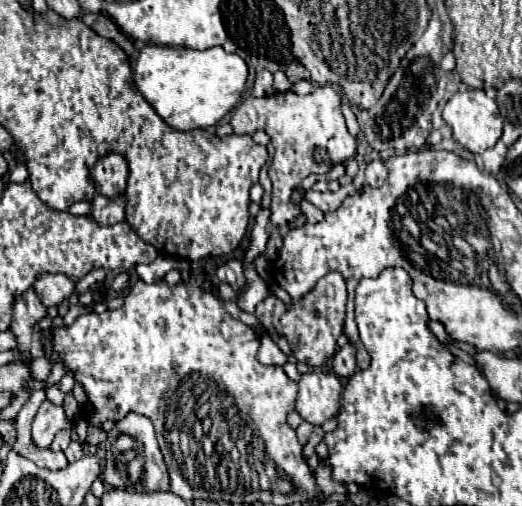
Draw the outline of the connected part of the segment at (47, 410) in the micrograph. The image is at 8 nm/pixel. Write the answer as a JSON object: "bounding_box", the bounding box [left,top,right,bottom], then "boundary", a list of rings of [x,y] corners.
{"bounding_box":[32,401,70,449],"boundary":[[[44,401],[32,423],[32,441],[38,449],[48,449],[50,443],[54,441],[54,435],[60,429],[68,429],[68,427],[70,421],[66,419],[64,409],[52,405],[50,401]]]}

